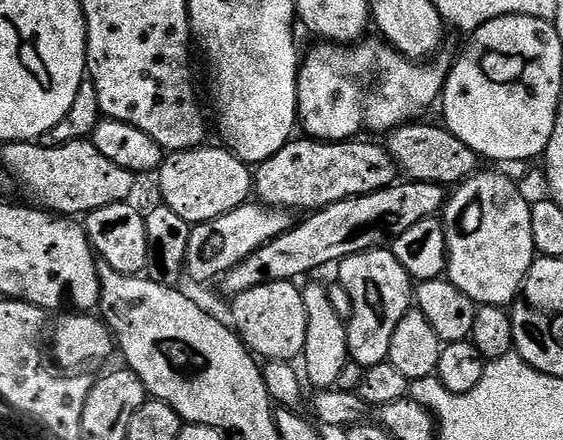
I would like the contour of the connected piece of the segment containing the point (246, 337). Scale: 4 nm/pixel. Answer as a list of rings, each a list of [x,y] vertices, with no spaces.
[[[295,281],[267,282],[235,295],[231,302],[231,325],[257,359],[292,362],[303,355],[308,321],[304,296]]]

